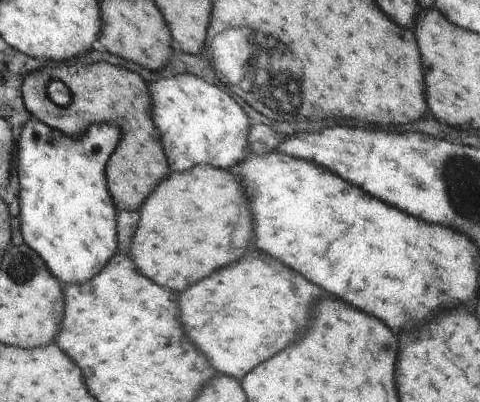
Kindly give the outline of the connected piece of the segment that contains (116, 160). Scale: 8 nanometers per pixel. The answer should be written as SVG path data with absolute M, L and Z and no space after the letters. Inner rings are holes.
M97 62L92 64L81 64L53 67L48 66L32 73L29 73L21 85L21 94L27 110L34 116L35 121L44 122L52 129L60 130L64 135L80 136L87 131L92 124L106 122L116 125L121 129L121 140L112 152L104 167L107 177L107 186L112 196L113 202L118 209L134 211L138 209L144 199L148 197L156 185L164 178L169 177L171 172L167 162L166 154L161 145L161 137L151 116L151 99L149 97L149 87L142 77L120 66L114 66L107 62ZM54 80L62 81L71 91L73 101L70 105L59 106L49 99L47 95L47 85Z

